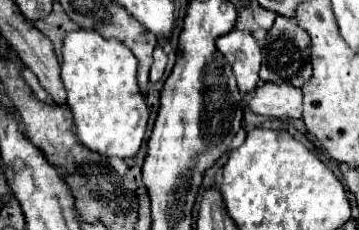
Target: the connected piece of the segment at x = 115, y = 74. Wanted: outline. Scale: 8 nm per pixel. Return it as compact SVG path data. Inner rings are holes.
M76 30L64 36L62 82L68 94L66 102L74 116L76 136L88 150L104 156L118 156L118 158L128 158L138 154L146 132L148 106L136 84L136 66L138 66L138 60L134 58L134 54L118 40L112 40L112 38L104 40L98 32L88 32L88 30Z

